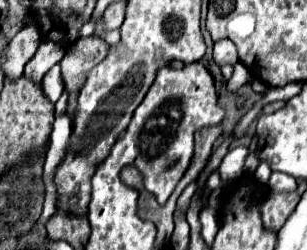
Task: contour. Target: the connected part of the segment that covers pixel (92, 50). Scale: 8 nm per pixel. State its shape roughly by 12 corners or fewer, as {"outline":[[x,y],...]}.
{"outline":[[97,37],[77,41],[61,59],[73,117],[77,95],[109,45]]}

